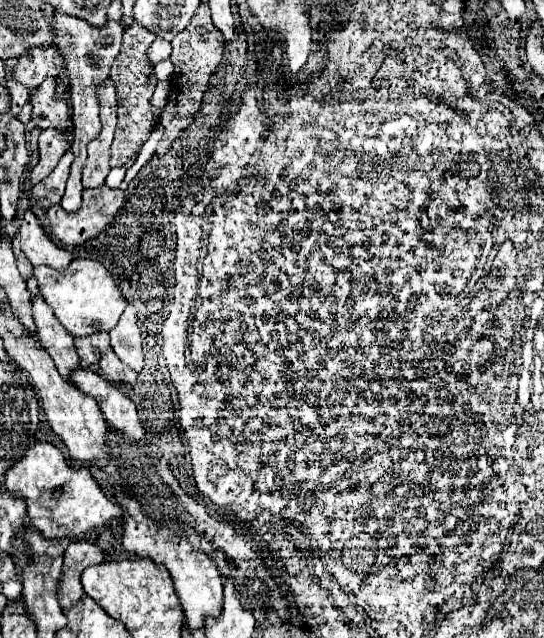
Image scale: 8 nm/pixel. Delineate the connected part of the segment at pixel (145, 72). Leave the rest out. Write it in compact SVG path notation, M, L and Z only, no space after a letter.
M136 22L124 30L124 40L122 40L122 50L112 62L110 78L116 86L116 96L118 96L118 126L114 132L114 142L110 148L110 166L122 167L132 156L134 150L138 150L140 142L146 142L146 138L152 132L152 92L156 86L157 78L154 75L154 66L148 60L146 50L154 42L154 34L146 30L144 26L138 26Z

